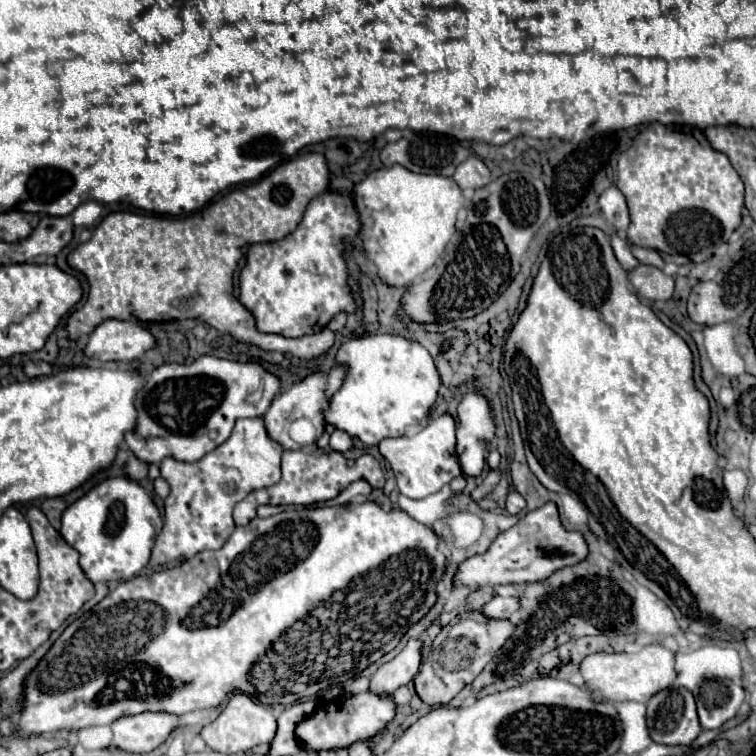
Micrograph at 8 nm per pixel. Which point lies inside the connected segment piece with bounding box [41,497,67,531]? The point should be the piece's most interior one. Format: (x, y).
(53, 508)

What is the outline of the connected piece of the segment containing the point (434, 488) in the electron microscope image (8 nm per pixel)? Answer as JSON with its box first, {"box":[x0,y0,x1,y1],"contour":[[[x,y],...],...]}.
{"box":[377,415,461,499],"contour":[[[439,415],[417,435],[383,439],[377,447],[379,453],[389,461],[401,495],[409,499],[423,499],[437,493],[443,485],[461,475],[459,463],[455,463],[455,421],[449,415]]]}

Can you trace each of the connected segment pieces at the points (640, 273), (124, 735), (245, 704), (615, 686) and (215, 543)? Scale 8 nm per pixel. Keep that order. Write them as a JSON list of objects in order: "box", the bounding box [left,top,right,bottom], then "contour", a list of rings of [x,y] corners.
[{"box":[629,265,675,301],"contour":[[[639,265],[629,271],[629,281],[643,299],[651,301],[667,301],[673,295],[675,287],[673,277],[665,275],[661,269],[651,265]]]},{"box":[111,713,177,753],"contour":[[[139,713],[121,717],[111,723],[113,741],[111,749],[127,753],[149,753],[159,747],[177,725],[177,715],[167,713]]]},{"box":[201,693,277,753],"contour":[[[233,693],[221,715],[203,727],[201,737],[203,741],[219,753],[239,753],[239,751],[249,751],[261,743],[271,743],[277,731],[277,721],[273,713],[269,711],[266,705],[255,703],[249,695],[243,693]]]},{"box":[581,643,675,703],"contour":[[[659,643],[647,645],[637,653],[595,653],[583,659],[581,675],[595,697],[609,701],[643,701],[647,703],[655,693],[667,689],[675,677],[675,653]]]},{"box":[149,417,283,569],"contour":[[[253,417],[253,419],[237,419],[231,437],[199,461],[183,463],[177,459],[163,459],[159,469],[161,469],[161,477],[169,483],[171,491],[165,499],[163,529],[157,535],[157,541],[155,541],[151,559],[149,559],[149,567],[157,569],[163,563],[171,563],[177,559],[179,561],[191,559],[205,549],[221,549],[235,529],[233,515],[231,515],[235,503],[245,499],[253,489],[271,487],[275,483],[279,483],[279,479],[281,479],[281,453],[283,453],[283,447],[277,441],[269,439],[265,425],[263,425],[263,419]]]}]

